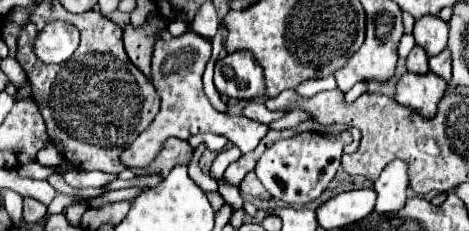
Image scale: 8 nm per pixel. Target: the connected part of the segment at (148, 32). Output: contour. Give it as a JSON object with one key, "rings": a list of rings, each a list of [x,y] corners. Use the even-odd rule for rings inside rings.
{"rings":[[[153,17],[147,19],[143,25],[133,27],[131,23],[123,27],[123,45],[125,45],[125,53],[129,57],[129,61],[145,75],[151,77],[149,69],[151,69],[151,51],[153,51],[153,41],[155,35],[167,27],[169,21],[165,21],[163,17]]]}

